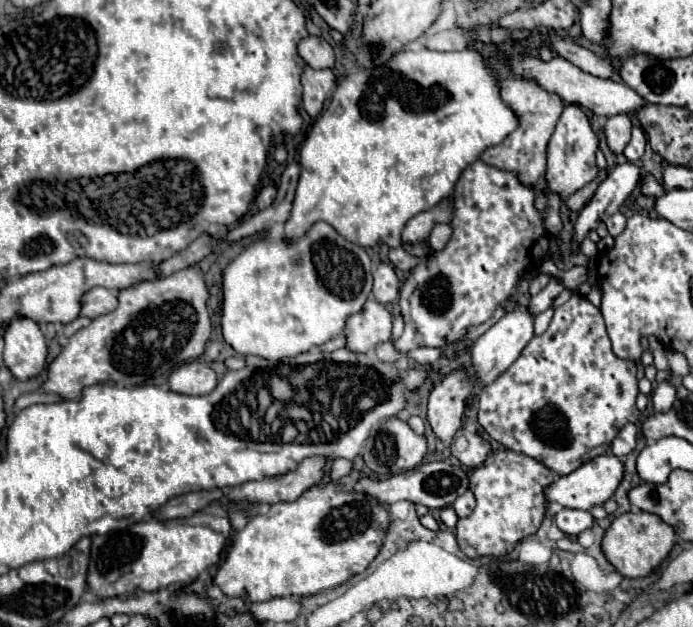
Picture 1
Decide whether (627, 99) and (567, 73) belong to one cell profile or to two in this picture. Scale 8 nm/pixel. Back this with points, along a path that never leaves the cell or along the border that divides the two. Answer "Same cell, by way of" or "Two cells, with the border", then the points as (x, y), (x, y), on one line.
Same cell, by way of (597, 89)

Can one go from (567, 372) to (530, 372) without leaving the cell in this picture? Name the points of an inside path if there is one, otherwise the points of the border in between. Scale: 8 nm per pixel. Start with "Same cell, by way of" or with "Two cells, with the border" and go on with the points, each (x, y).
Same cell, by way of (548, 368)

